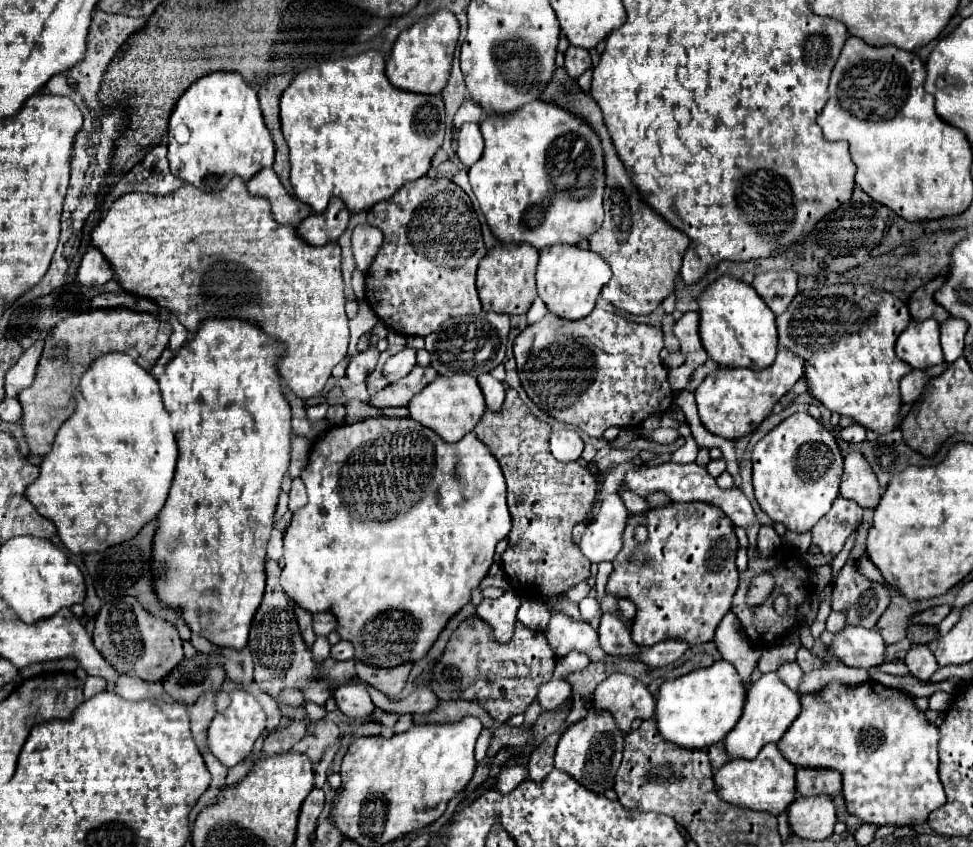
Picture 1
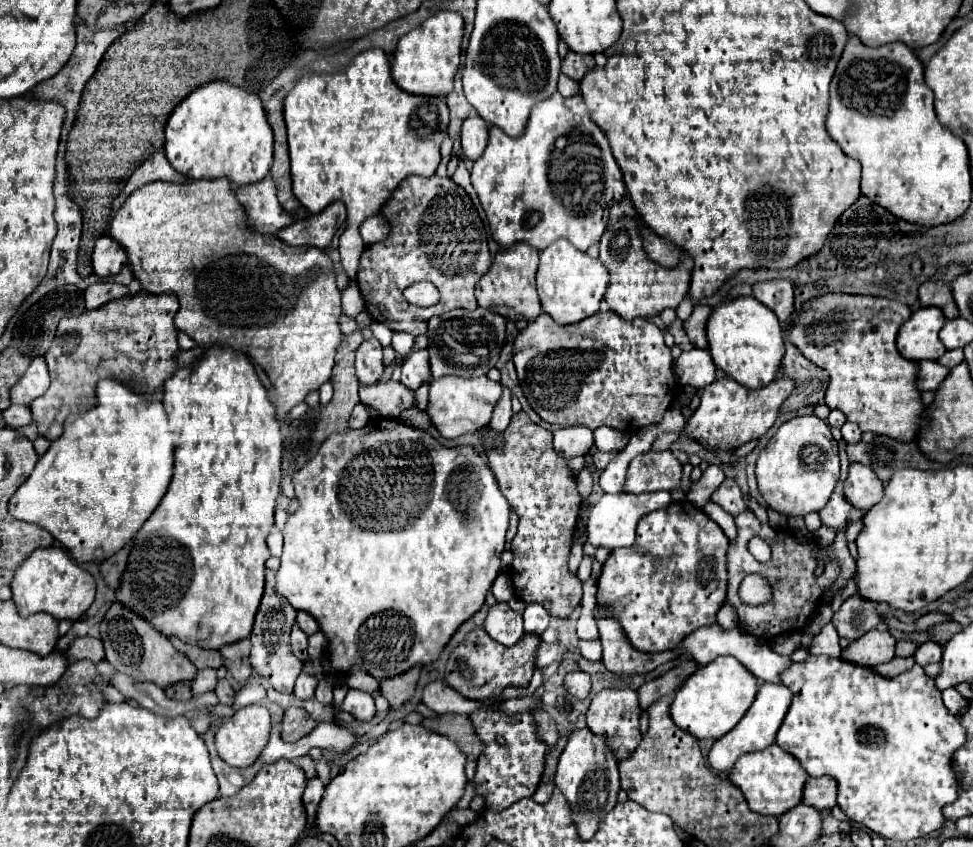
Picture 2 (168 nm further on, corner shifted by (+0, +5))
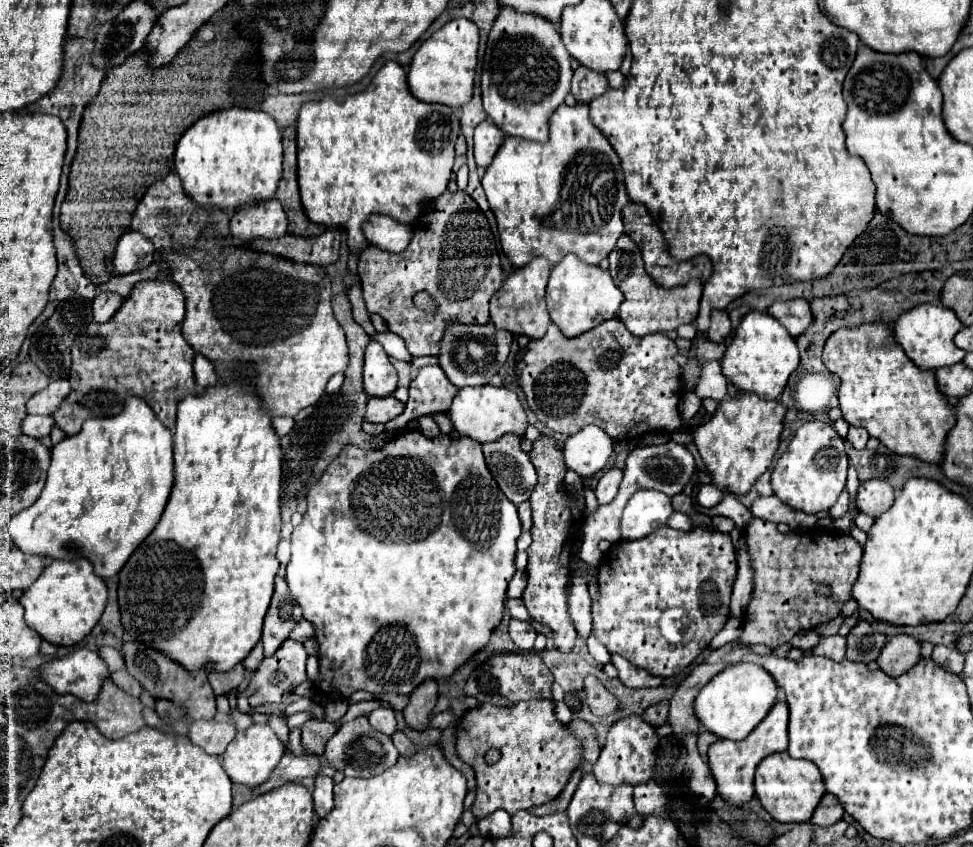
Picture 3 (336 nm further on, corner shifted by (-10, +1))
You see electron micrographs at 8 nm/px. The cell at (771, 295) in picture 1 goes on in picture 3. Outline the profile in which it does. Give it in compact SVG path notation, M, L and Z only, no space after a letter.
M790 298L790 300L776 300L770 308L768 314L778 318L782 326L796 338L800 336L806 326L812 322L810 314L810 304L804 298Z

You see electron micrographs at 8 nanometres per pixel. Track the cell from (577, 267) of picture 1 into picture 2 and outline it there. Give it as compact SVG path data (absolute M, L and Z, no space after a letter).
M556 240L540 252L540 268L536 274L536 288L542 310L560 324L580 322L600 310L600 300L608 288L608 270L598 258L576 250L566 240Z

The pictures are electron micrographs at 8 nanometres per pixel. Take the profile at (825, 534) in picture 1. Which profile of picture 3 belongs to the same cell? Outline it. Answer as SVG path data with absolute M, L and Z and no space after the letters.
M844 490L844 492L840 494L840 498L838 498L838 502L830 508L830 516L832 516L832 518L842 518L846 512L848 512L848 492Z

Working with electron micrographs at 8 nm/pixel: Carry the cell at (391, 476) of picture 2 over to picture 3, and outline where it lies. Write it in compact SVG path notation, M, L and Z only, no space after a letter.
M404 430L394 440L384 444L378 450L364 450L358 446L344 446L344 450L330 462L322 478L312 486L306 494L308 510L300 526L292 532L292 558L286 566L286 582L294 600L300 604L304 618L310 620L316 628L316 640L320 644L318 660L320 660L320 682L318 688L326 694L340 694L348 698L358 690L368 692L396 692L408 696L420 682L426 678L448 678L452 672L462 666L474 652L488 644L492 630L500 624L506 588L510 578L514 576L514 556L516 556L516 540L522 532L516 504L510 502L490 470L486 468L480 442L460 436L458 440L450 440L446 434L436 438L426 438L420 430Z

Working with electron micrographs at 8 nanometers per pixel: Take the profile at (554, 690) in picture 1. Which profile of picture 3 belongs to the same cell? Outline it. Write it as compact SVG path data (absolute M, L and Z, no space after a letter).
M586 676L584 678L584 692L588 696L588 706L592 714L596 716L606 716L614 710L618 710L618 700L602 686L602 682L596 676Z

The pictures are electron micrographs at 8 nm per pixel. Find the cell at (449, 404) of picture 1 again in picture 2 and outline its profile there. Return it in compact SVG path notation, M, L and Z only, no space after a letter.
M444 376L430 382L428 416L444 438L458 438L462 434L486 428L500 396L502 396L502 384L492 382L488 376L480 376L480 378Z

